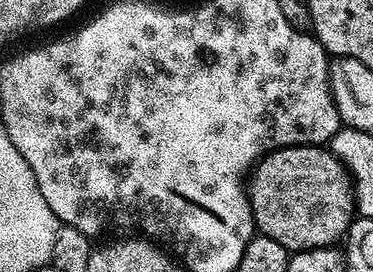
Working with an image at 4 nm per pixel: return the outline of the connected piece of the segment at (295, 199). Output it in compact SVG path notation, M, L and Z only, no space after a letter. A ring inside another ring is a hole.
M288 145L286 149L266 153L247 177L249 206L253 212L256 232L275 239L290 251L306 250L310 245L315 249L323 248L340 242L355 217L355 198L350 181L345 167L328 148L319 145Z

